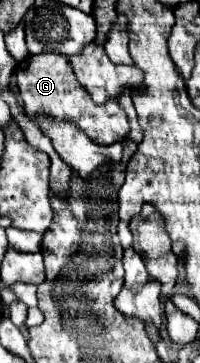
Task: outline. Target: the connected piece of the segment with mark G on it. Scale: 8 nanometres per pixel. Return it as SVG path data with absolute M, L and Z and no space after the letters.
M27 55L27 59L23 59L23 63L17 65L17 87L23 99L23 107L31 119L33 113L37 113L37 109L47 111L55 119L73 119L99 145L113 145L129 133L129 123L119 103L107 101L103 105L95 105L93 99L87 95L87 89L83 89L83 85L75 79L75 73L71 71L63 55Z

